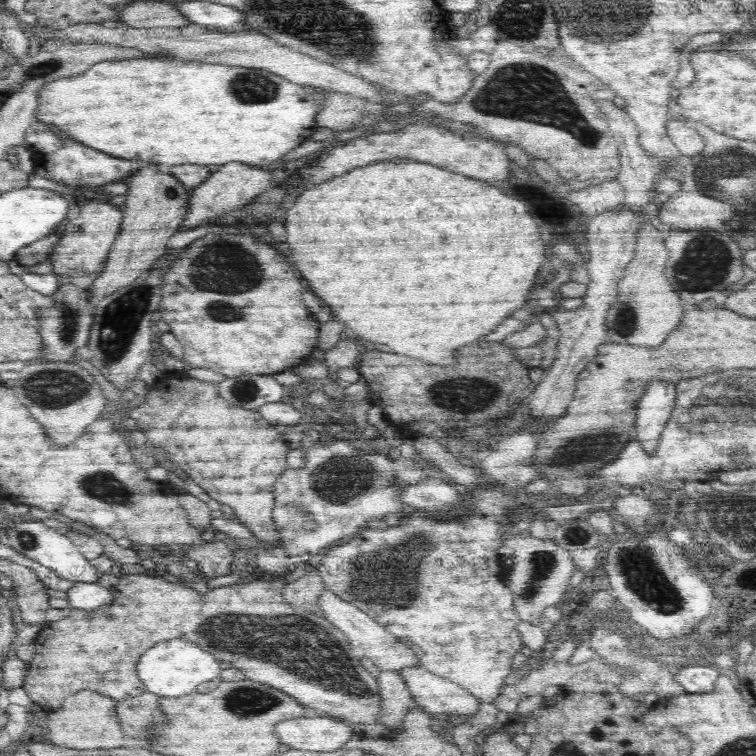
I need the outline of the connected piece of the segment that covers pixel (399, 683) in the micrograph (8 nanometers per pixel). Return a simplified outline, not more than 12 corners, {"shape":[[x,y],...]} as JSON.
{"shape":[[381,671],[378,717],[389,730],[420,709],[398,671]]}

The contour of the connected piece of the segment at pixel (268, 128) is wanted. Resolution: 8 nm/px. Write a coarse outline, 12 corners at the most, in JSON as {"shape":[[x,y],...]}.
{"shape":[[103,61],[36,120],[118,158],[267,168],[316,132],[268,70]]}

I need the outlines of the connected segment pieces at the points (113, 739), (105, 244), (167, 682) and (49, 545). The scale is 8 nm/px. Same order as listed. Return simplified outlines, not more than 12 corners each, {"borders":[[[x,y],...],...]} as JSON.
{"borders":[[[83,690],[45,712],[50,742],[124,746],[116,702]],[[92,200],[74,232],[55,240],[54,274],[67,281],[102,269],[122,207]],[[184,637],[138,658],[137,674],[161,697],[218,680],[222,662]],[[42,522],[2,530],[5,544],[60,578],[97,583],[66,535]]]}

